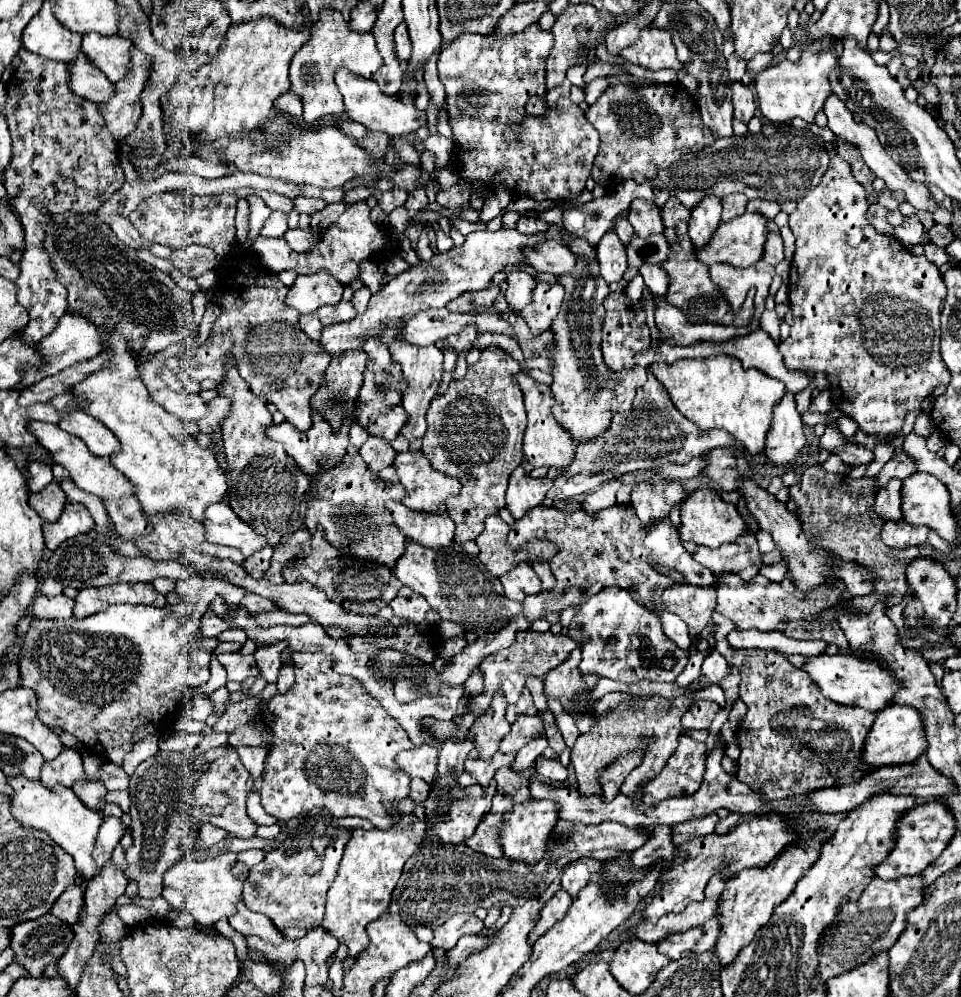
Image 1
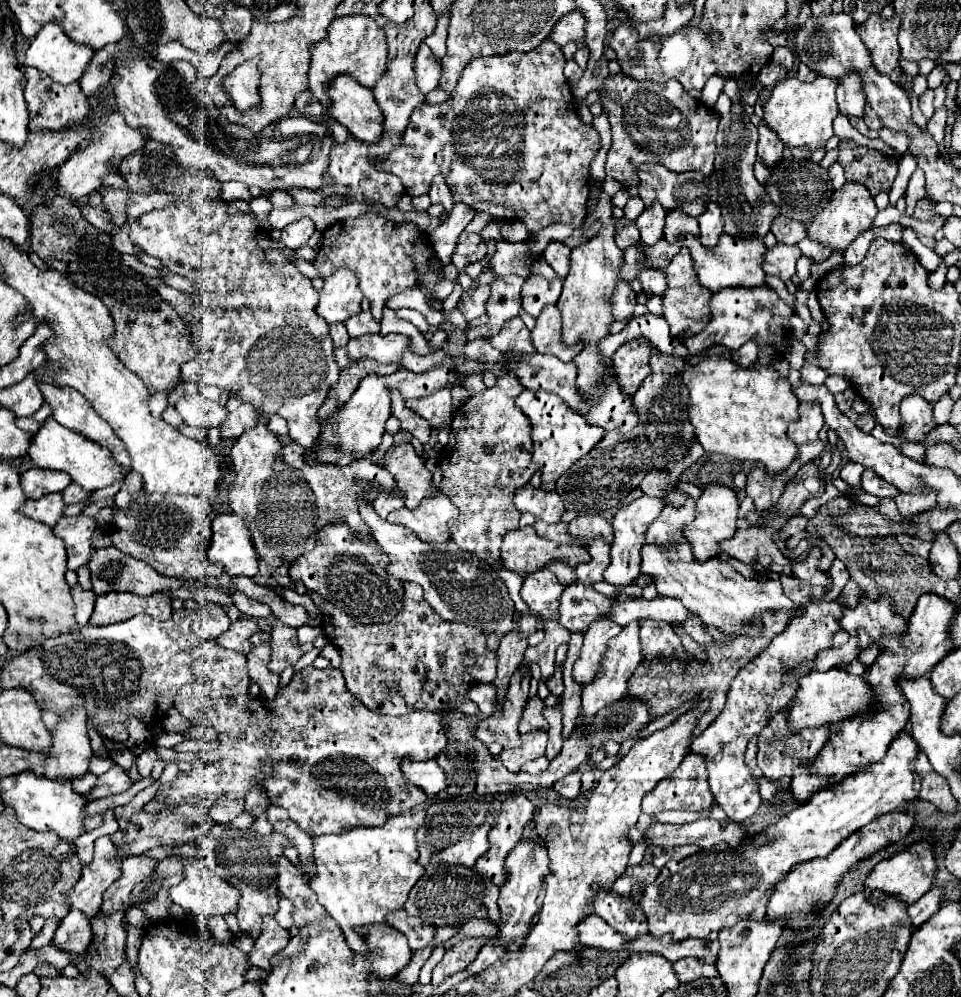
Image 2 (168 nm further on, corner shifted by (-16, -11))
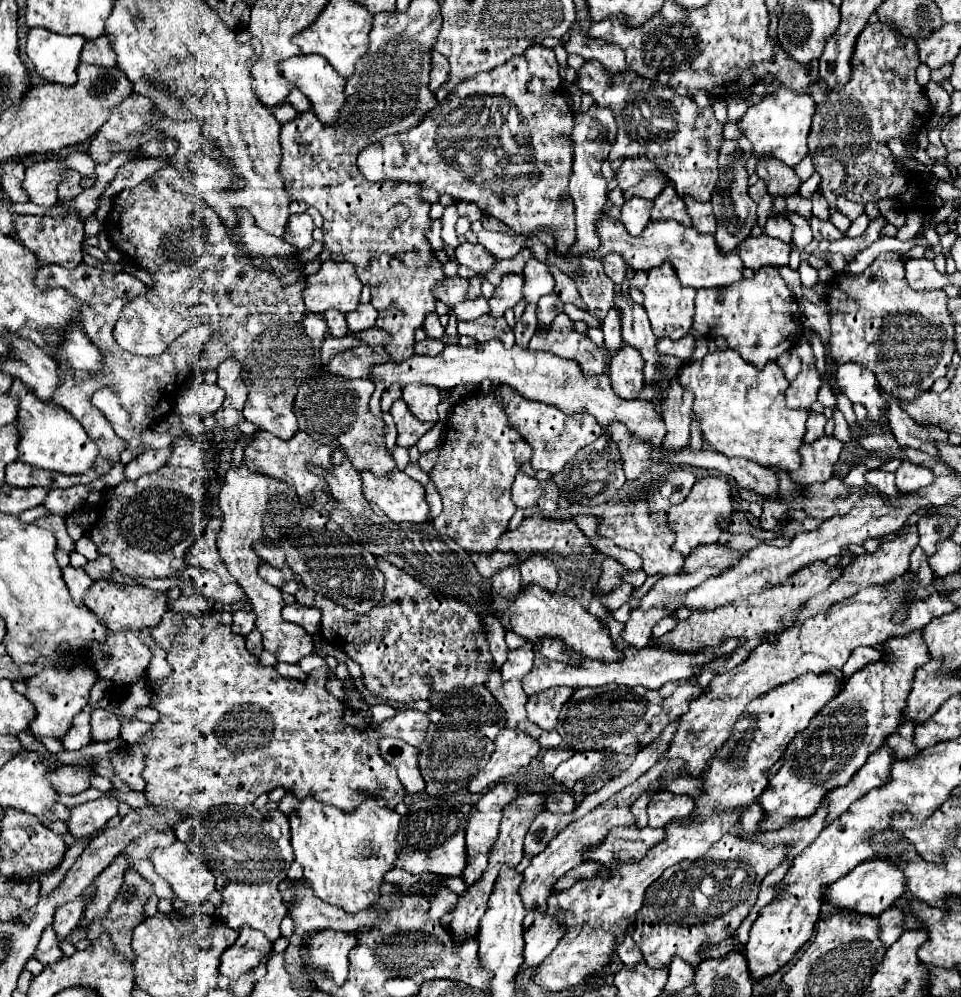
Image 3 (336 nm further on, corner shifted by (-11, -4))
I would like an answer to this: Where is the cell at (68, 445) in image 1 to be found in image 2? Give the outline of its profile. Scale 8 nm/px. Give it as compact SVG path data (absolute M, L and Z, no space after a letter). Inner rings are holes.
M48 418L40 430L36 432L30 448L28 448L28 458L34 462L34 466L44 468L44 470L58 470L70 474L70 478L80 484L84 490L98 490L110 486L114 480L122 478L122 468L114 462L110 450L104 446L82 438L82 434L74 434L72 430L60 426L54 418Z

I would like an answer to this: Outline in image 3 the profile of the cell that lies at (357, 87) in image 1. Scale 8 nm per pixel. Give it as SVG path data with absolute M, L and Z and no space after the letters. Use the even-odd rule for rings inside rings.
M297 55L297 57L285 59L279 63L279 69L295 87L299 87L311 99L315 115L325 125L333 127L335 119L339 119L339 107L343 107L343 103L345 103L343 83L347 83L347 79L343 79L321 55Z

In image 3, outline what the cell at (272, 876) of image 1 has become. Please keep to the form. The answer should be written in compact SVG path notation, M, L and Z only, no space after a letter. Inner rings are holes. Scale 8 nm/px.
M241 927L239 939L223 953L219 969L223 975L235 981L239 975L255 969L271 951L273 943L263 933L251 927Z

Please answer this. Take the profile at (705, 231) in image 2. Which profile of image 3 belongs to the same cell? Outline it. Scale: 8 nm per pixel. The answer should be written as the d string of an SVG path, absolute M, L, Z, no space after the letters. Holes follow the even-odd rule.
M685 197L685 203L687 203L687 213L691 215L693 219L693 227L699 231L699 233L715 233L715 215L713 215L713 209L711 209L711 203L703 203L703 201L697 201L697 199L691 199L691 197Z

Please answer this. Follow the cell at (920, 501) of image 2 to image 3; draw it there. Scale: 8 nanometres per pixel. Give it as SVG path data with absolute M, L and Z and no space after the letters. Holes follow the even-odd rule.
M909 461L901 463L901 467L895 471L895 485L901 493L915 493L923 487L927 487L929 483L933 483L933 473L927 467L919 467L913 465Z

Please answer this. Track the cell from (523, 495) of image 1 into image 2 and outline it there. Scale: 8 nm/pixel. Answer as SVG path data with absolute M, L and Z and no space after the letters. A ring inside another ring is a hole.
M524 484L516 490L514 504L520 512L532 512L546 524L560 522L560 516L564 512L564 504L554 490L548 492L542 488L534 488L532 484Z

